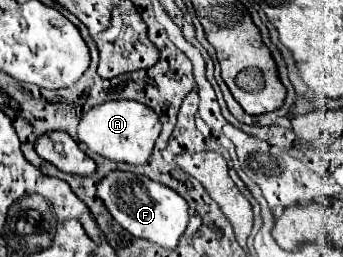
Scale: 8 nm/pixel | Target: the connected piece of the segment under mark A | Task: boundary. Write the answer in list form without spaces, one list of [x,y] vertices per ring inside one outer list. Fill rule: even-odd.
[[[105,101],[91,107],[79,121],[79,141],[85,143],[93,153],[99,153],[113,161],[145,163],[151,155],[155,139],[159,137],[161,121],[159,115],[139,101]]]

